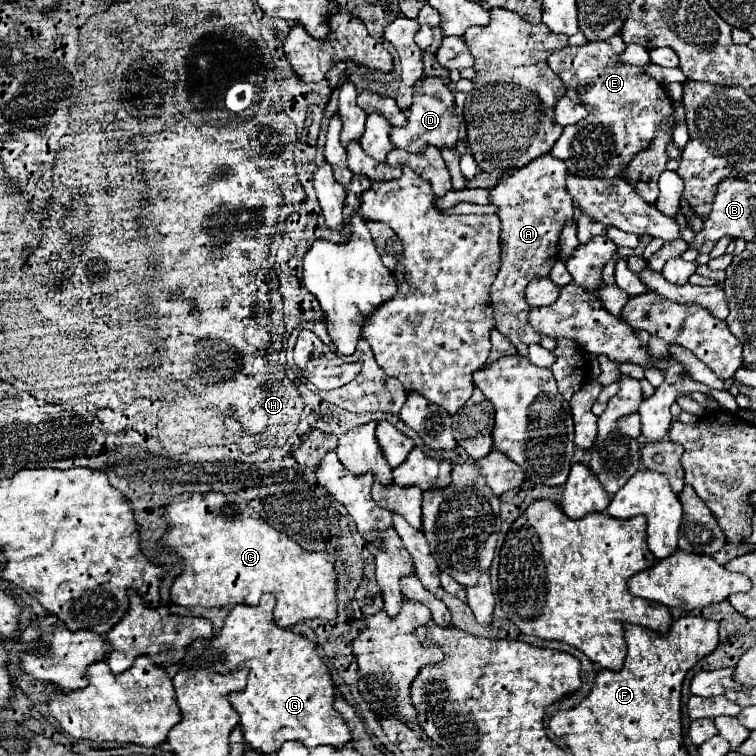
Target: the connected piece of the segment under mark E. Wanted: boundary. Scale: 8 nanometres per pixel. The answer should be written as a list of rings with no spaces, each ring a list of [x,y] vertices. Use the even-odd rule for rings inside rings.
[[[620,35],[606,41],[586,41],[578,47],[564,47],[548,57],[550,69],[562,79],[566,95],[588,109],[588,117],[576,125],[564,127],[564,133],[550,155],[564,161],[570,175],[576,177],[622,177],[626,165],[642,149],[648,149],[660,125],[672,113],[672,101],[664,87],[640,67],[620,61],[626,43]]]

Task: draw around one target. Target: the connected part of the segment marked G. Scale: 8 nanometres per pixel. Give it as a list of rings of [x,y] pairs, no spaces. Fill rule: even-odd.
[[[264,593],[256,607],[236,605],[220,635],[212,639],[196,639],[186,649],[182,665],[218,673],[250,667],[248,687],[240,693],[232,693],[230,701],[240,715],[244,739],[252,749],[270,755],[276,753],[284,741],[300,741],[306,747],[344,747],[352,741],[352,733],[342,715],[334,709],[336,693],[330,671],[324,661],[320,661],[312,641],[274,625],[274,603],[274,595]]]

